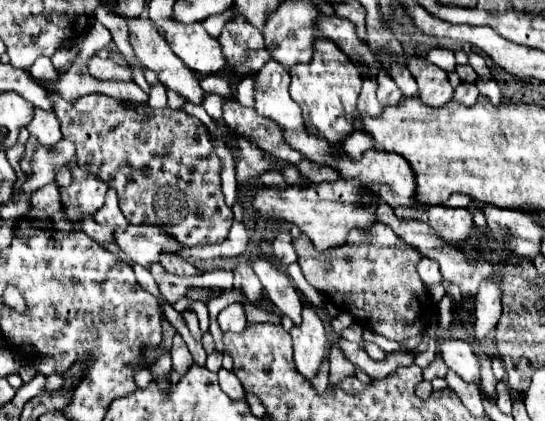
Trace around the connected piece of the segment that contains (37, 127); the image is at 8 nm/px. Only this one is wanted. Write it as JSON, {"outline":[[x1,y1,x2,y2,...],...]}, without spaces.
{"outline":[[35,109,31,123,27,125,27,131,31,135,35,135,39,139,41,145,45,147,53,147,59,139,61,139,61,131,59,131,59,119,45,109]]}

